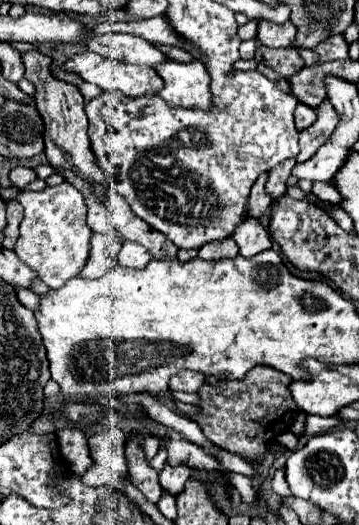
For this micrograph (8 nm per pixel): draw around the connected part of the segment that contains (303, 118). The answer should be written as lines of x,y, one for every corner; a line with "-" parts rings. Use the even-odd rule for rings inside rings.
298,104
296,110
294,110
294,118
296,118
296,128
302,132
302,130
308,128
310,124
314,124
316,112
310,110
310,106
306,106
306,104

